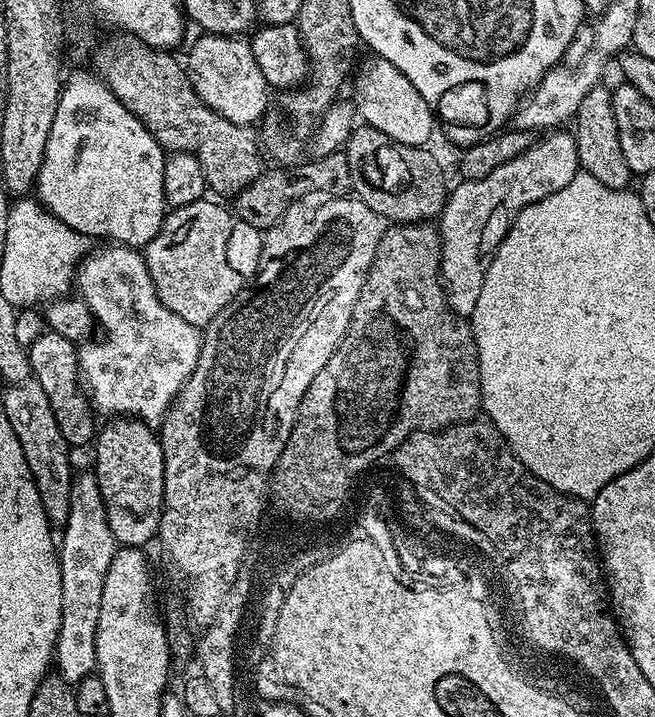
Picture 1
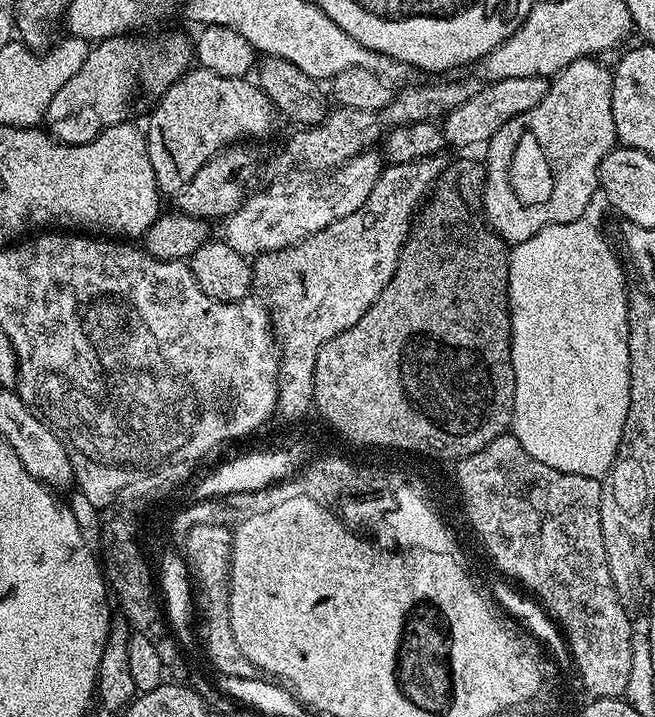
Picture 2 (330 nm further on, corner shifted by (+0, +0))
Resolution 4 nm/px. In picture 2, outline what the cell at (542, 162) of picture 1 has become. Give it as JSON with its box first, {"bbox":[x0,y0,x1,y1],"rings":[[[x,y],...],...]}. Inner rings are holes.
{"bbox":[484,58,618,246],"rings":[[[581,58],[570,62],[570,66],[556,73],[549,83],[546,98],[542,98],[534,110],[526,110],[526,114],[510,118],[510,122],[506,122],[506,126],[502,126],[502,130],[498,130],[498,134],[494,134],[486,145],[484,219],[488,227],[509,246],[526,242],[526,238],[551,224],[585,219],[584,211],[598,196],[602,158],[606,158],[610,149],[618,144],[614,114],[610,110],[612,74],[598,61],[596,58]]]}

